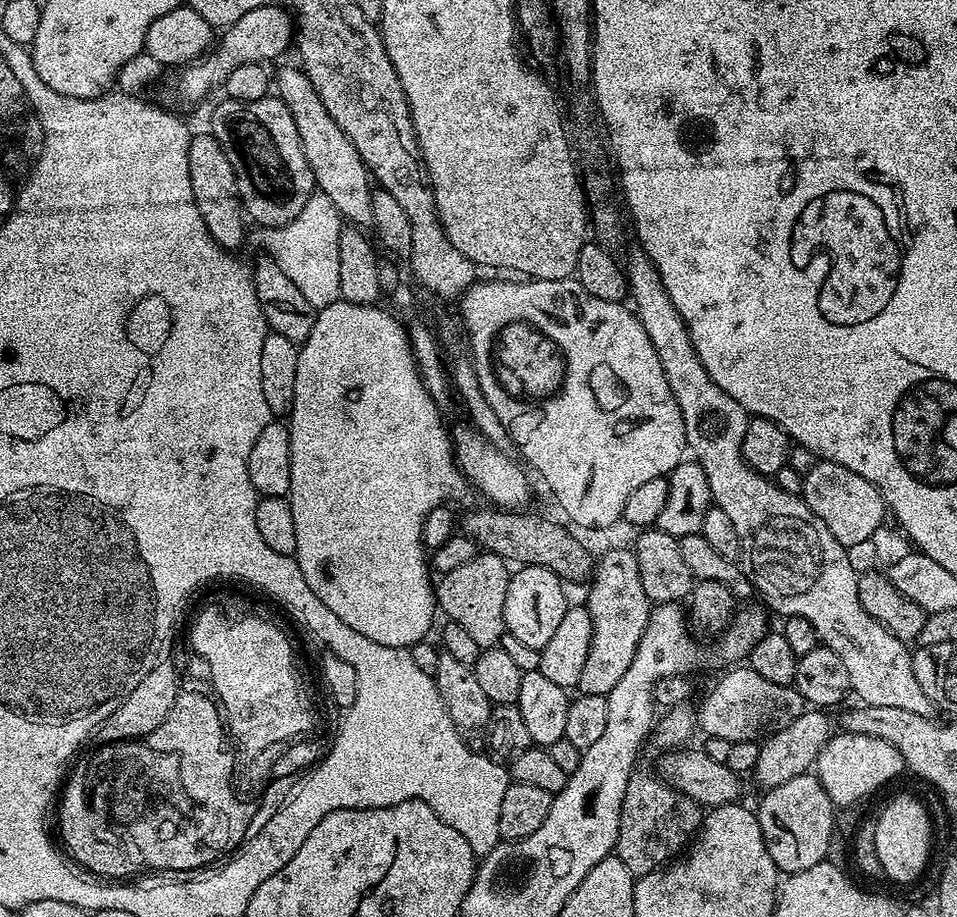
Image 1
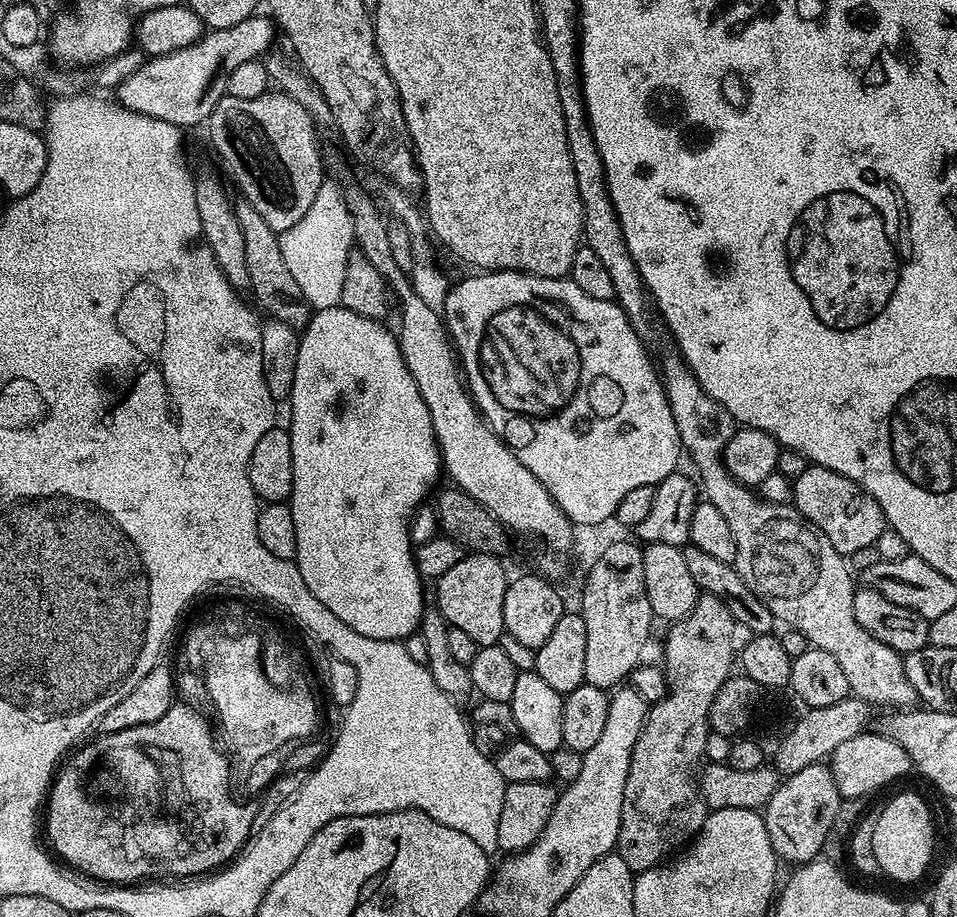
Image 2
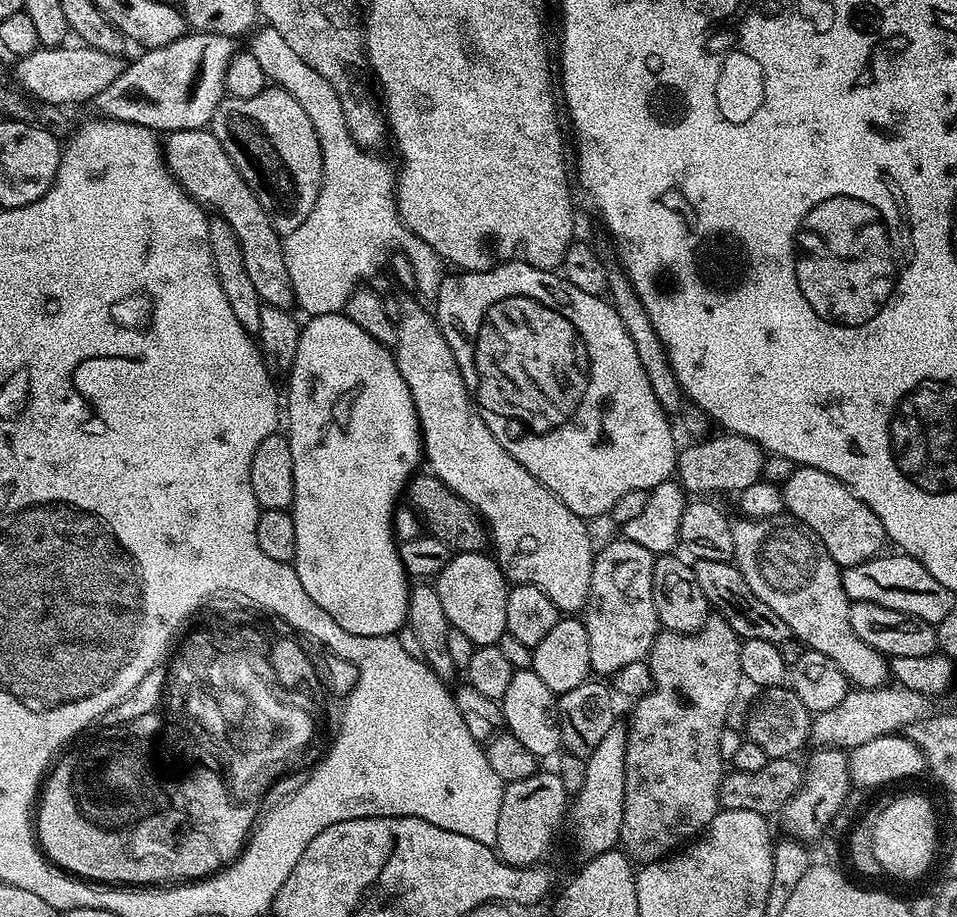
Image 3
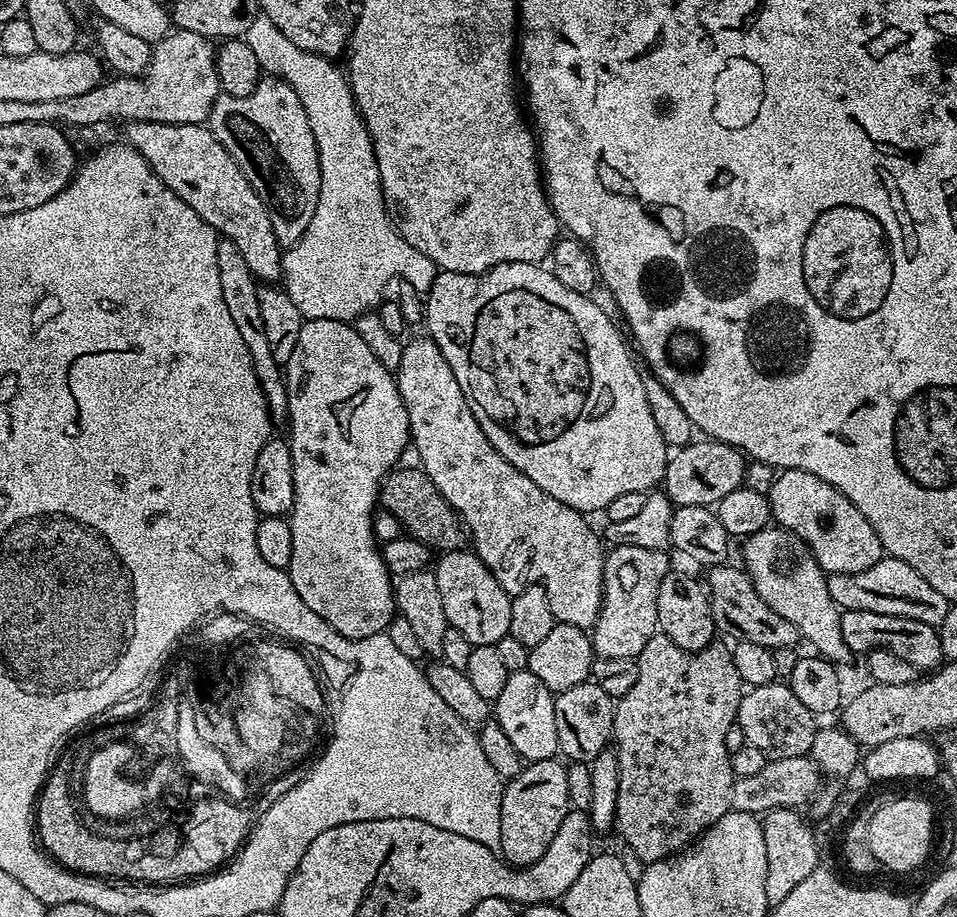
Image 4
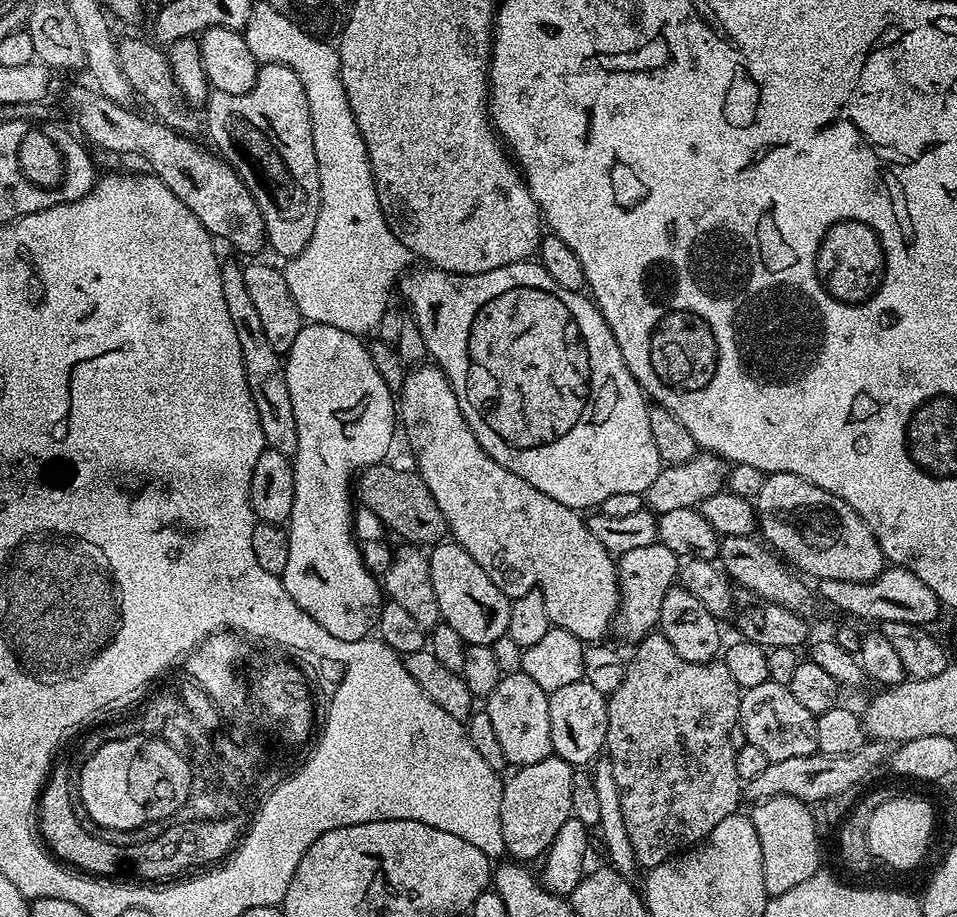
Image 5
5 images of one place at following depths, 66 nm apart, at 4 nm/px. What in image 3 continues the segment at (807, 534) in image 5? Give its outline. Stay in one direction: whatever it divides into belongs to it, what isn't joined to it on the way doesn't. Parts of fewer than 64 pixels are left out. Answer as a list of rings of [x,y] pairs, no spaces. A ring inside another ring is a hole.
[[[797,466],[794,474],[786,478],[782,491],[787,515],[803,524],[841,569],[881,555],[880,547],[886,544],[882,522],[841,480],[826,474],[826,470]]]

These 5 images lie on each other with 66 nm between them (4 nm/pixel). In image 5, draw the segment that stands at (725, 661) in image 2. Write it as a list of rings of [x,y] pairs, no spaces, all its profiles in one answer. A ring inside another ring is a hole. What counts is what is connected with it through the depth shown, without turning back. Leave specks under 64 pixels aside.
[[[659,631],[649,632],[643,640],[635,645],[635,648],[636,657],[627,661],[622,686],[618,686],[618,690],[614,690],[608,697],[608,721],[606,722],[604,747],[606,759],[614,766],[614,782],[618,782],[618,794],[622,802],[622,818],[626,818],[626,834],[630,834],[636,863],[641,869],[647,870],[658,866],[663,860],[669,860],[672,856],[699,844],[701,840],[705,840],[710,834],[710,830],[714,830],[714,826],[718,826],[718,822],[722,822],[722,818],[737,815],[739,808],[736,807],[740,804],[740,796],[742,800],[742,782],[738,778],[738,766],[734,766],[737,749],[730,746],[730,730],[734,730],[734,726],[740,719],[739,706],[742,689],[738,686],[738,682],[734,682],[730,670],[726,670],[723,659],[717,658],[705,664],[686,662],[686,658],[678,658],[674,646],[670,646],[668,639],[660,635]]]

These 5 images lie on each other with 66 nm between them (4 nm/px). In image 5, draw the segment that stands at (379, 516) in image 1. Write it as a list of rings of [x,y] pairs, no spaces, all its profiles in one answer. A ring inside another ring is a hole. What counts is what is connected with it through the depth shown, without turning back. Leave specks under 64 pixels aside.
[[[305,323],[304,327],[298,330],[298,338],[294,338],[294,346],[290,346],[290,350],[286,353],[284,373],[286,374],[286,386],[290,386],[290,403],[294,405],[294,422],[298,422],[298,450],[292,460],[294,506],[286,525],[288,541],[290,542],[290,555],[286,561],[286,570],[282,579],[290,598],[294,598],[294,602],[298,602],[298,606],[302,606],[302,610],[306,610],[306,614],[310,614],[310,618],[314,618],[314,622],[318,622],[318,626],[322,626],[330,634],[334,634],[334,638],[342,638],[342,642],[362,640],[371,633],[368,632],[371,628],[373,631],[377,627],[380,619],[382,584],[364,565],[363,558],[360,556],[360,544],[353,535],[354,477],[361,470],[369,468],[372,464],[379,464],[387,457],[384,455],[392,448],[392,435],[395,432],[397,435],[398,432],[398,404],[394,399],[394,392],[382,380],[377,367],[371,361],[367,343],[359,335],[348,333],[346,330],[340,330],[335,326]]]

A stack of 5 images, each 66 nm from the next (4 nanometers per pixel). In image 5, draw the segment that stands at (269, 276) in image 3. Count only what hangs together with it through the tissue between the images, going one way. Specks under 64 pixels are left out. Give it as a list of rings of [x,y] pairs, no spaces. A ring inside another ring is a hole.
[[[88,88],[70,89],[68,104],[76,115],[79,135],[89,145],[97,144],[108,152],[133,152],[141,156],[152,167],[149,168],[151,175],[158,177],[166,190],[187,206],[214,238],[227,237],[238,251],[249,256],[257,255],[261,248],[263,250],[267,236],[262,212],[249,188],[223,157],[195,144],[191,135],[153,122],[147,115],[139,116],[131,112],[131,107],[116,104],[101,92]]]

